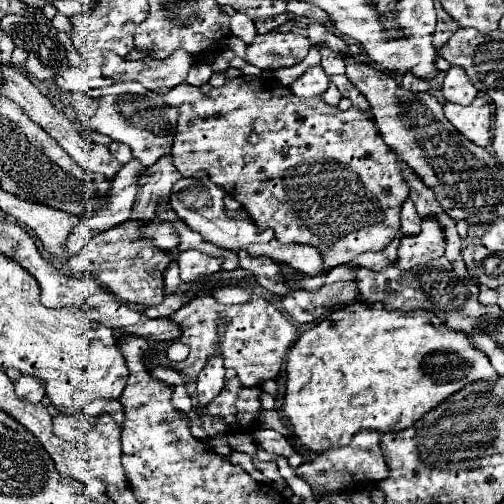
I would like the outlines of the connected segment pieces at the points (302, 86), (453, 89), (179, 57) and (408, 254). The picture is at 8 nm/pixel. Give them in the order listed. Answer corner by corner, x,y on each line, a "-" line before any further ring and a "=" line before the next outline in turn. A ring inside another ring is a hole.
317,65
317,67
307,69
289,89
297,97
317,97
317,95
323,95
327,91
327,87
329,87
329,77
=
451,67
445,73
443,89
441,89
445,101
449,103
459,103
459,105
469,105
477,97
475,85
469,81
467,73
461,67
=
183,49
175,51
171,57
165,59
145,57
135,61
123,59
107,51
103,75
115,81
121,79
140,82
145,88
163,95
185,81
195,61
195,55
=
435,219
421,221
421,233
415,237
401,237
399,243
399,257
397,265
403,271
411,271
417,265
425,265
445,251
445,237
443,229

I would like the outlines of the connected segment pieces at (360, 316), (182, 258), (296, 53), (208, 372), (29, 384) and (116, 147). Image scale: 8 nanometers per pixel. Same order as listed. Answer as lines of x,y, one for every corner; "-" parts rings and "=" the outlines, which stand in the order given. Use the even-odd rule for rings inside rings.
355,301
355,303
349,303
337,311
333,311
327,319
323,319
321,323
317,323
315,327
311,327
309,331
305,331
297,341
295,345
291,347
289,351
289,361
287,361
287,391
285,391
285,397
283,397
283,407
281,407
281,413
291,421
293,425
293,431
295,431
295,437
299,441
301,447
309,449
309,451
315,451
315,453
325,453
327,449
335,447
335,445
347,445
351,441
351,437
361,431
361,429
375,429
375,431
401,431
401,429
407,429
411,427
413,423
417,423
421,417
425,417
431,409
435,409
439,403
443,403
445,399
449,399
453,393
461,391
465,385
469,383
475,383
475,381
489,381
489,383
495,383
499,379
499,375
495,373
493,365
489,363
489,357
475,349
473,343
469,341
469,335
465,331
453,331
453,329
447,329
445,327
445,321
443,317
439,315
433,315
431,311
387,311
383,307
383,303
373,303
373,305
363,305
361,301
=
189,249
179,253
179,269
181,269
181,279
183,283
191,285
201,285
201,283
211,283
213,275
221,271
223,259
211,257
207,253
=
291,31
257,35
247,47
245,61
263,71
275,71
301,63
311,47
313,43
307,37
=
213,355
197,377
197,403
199,403
199,407
205,407
211,399
215,399
221,393
223,383
225,383
223,357
=
21,375
15,381
15,393
19,397
25,397
25,401
29,401
29,403
39,403
45,395
45,387
43,387
41,379
37,379
33,375
=
113,141
113,143
109,145
109,151
111,151
121,163
129,163
129,161
131,161
131,151
127,151
127,147
123,147
121,143
115,143
115,141

